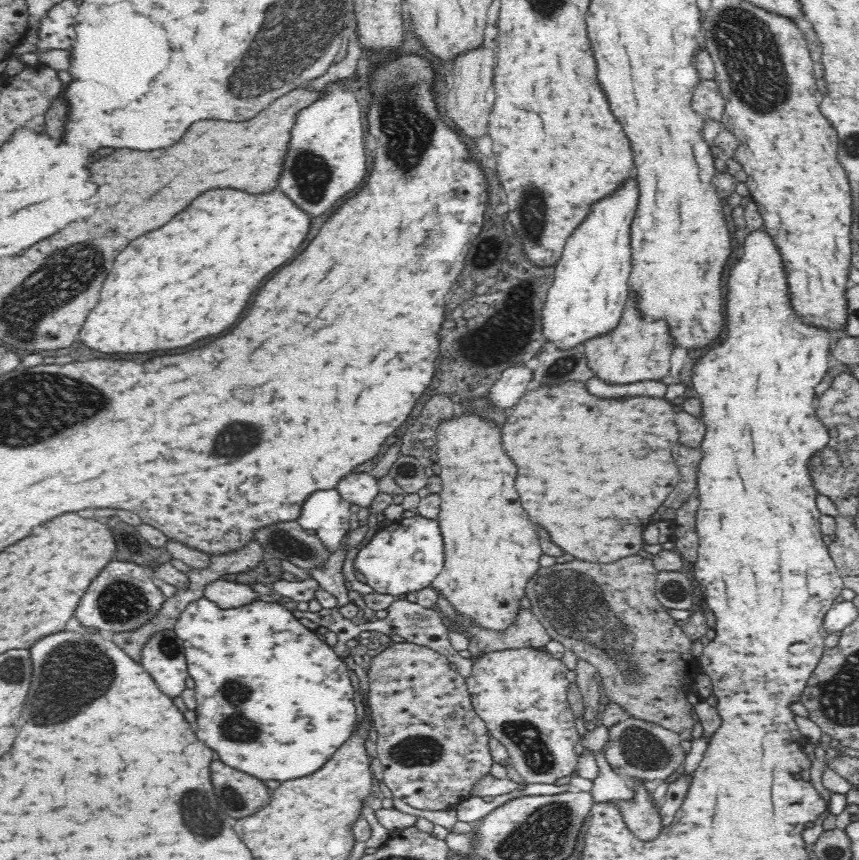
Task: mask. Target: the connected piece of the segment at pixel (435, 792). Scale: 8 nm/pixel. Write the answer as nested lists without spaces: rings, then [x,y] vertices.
[[[391,643],[380,650],[370,661],[368,667],[368,703],[371,709],[372,723],[377,732],[376,750],[383,768],[383,782],[392,791],[395,798],[404,800],[412,808],[420,810],[454,810],[463,800],[473,796],[474,785],[484,777],[488,776],[492,768],[493,756],[491,755],[489,730],[485,722],[476,714],[470,702],[470,693],[467,689],[465,678],[455,669],[450,668],[451,662],[442,653],[431,648],[420,646],[414,643]]]

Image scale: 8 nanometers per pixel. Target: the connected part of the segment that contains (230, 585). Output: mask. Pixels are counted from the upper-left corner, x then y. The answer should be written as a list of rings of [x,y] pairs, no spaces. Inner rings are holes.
[[[218,579],[206,584],[202,595],[216,603],[220,609],[238,608],[238,606],[248,604],[258,598],[258,593],[247,584],[225,579]]]

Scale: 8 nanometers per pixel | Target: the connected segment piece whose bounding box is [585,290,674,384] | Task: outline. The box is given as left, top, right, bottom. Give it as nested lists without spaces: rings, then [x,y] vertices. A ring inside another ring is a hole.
[[[630,290],[628,306],[624,306],[624,314],[616,328],[606,334],[592,338],[585,343],[588,367],[596,376],[606,383],[632,384],[644,380],[657,380],[670,374],[670,354],[674,350],[674,342],[670,336],[670,328],[666,320],[660,320],[656,326],[652,322],[644,322],[636,308],[636,292]]]

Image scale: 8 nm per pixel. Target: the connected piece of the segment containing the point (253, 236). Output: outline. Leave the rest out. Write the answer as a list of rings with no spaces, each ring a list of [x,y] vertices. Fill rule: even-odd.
[[[234,188],[208,190],[200,194],[188,210],[176,214],[176,218],[162,228],[132,240],[130,246],[120,252],[104,280],[98,306],[82,326],[80,338],[88,348],[104,354],[146,354],[184,348],[196,340],[216,336],[238,322],[250,296],[262,286],[266,276],[294,258],[292,254],[298,252],[308,228],[310,216],[280,190],[268,194],[246,194]]]

